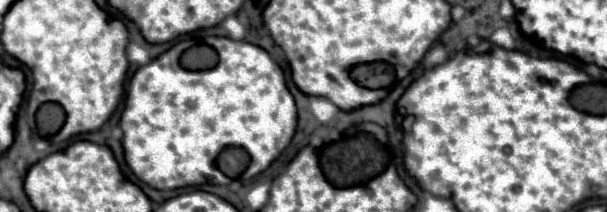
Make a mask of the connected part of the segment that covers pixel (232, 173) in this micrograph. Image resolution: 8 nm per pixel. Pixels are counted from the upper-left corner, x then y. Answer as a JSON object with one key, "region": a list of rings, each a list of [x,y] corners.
{"region":[[[207,37],[207,43],[219,53],[219,63],[211,71],[183,71],[183,67],[179,67],[179,51],[183,51],[183,47],[175,45],[151,63],[139,67],[129,83],[125,111],[119,123],[123,129],[125,159],[131,171],[155,189],[177,189],[205,183],[229,185],[231,179],[237,179],[245,169],[243,179],[251,179],[265,171],[295,135],[297,105],[285,85],[283,69],[271,59],[271,55],[253,43],[229,37]]]}

